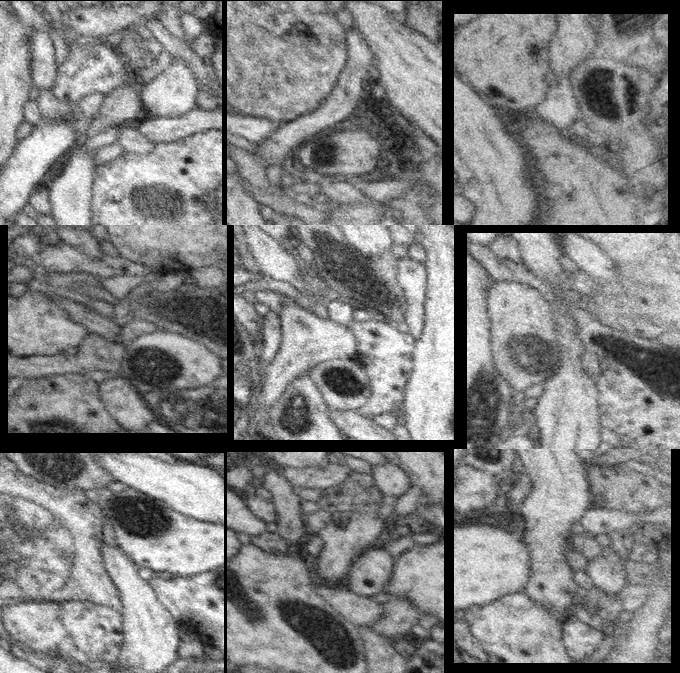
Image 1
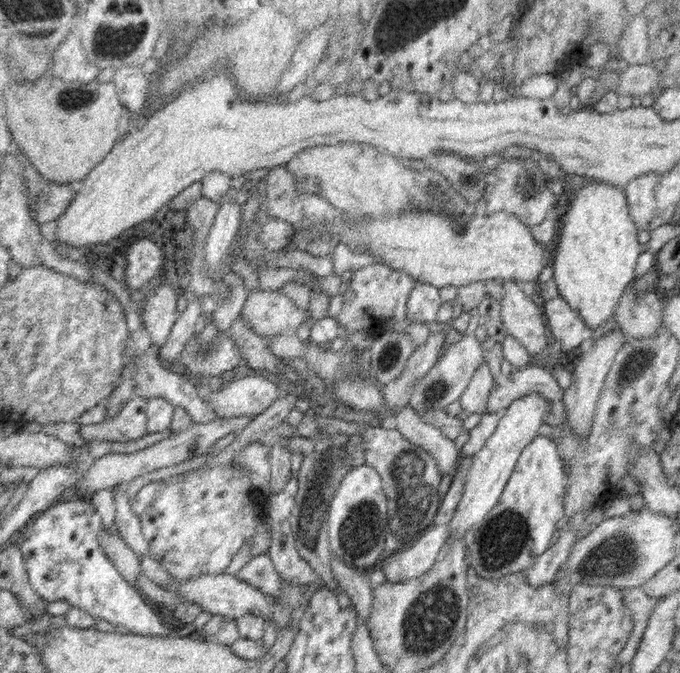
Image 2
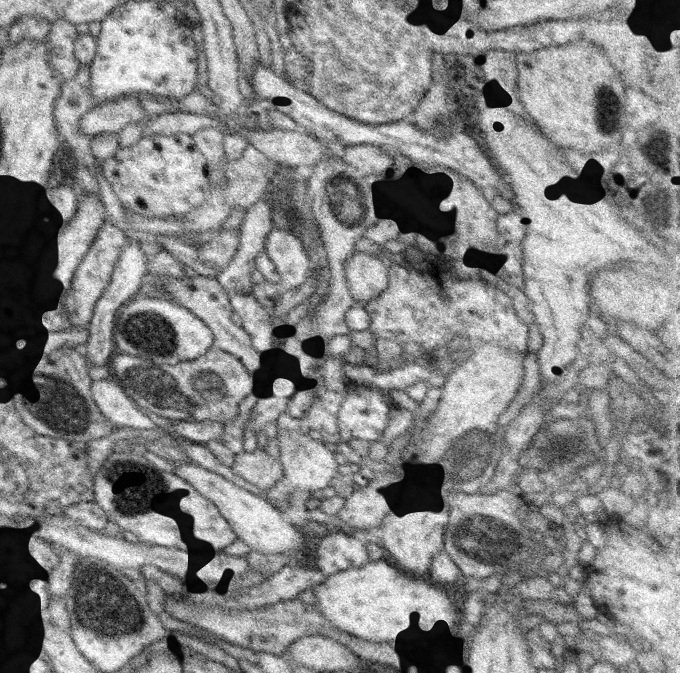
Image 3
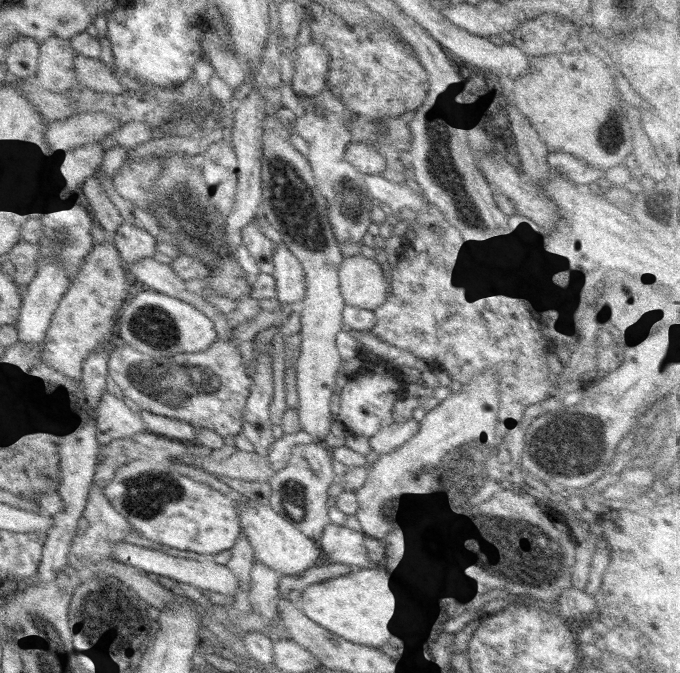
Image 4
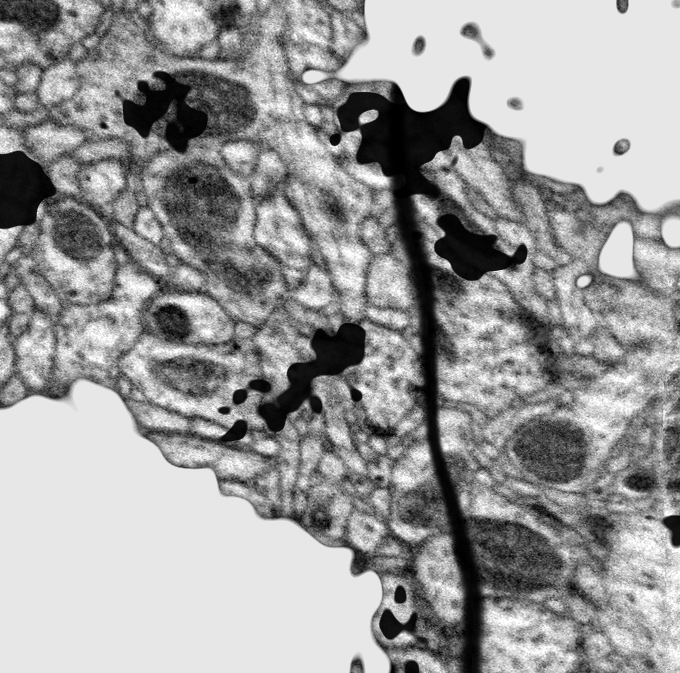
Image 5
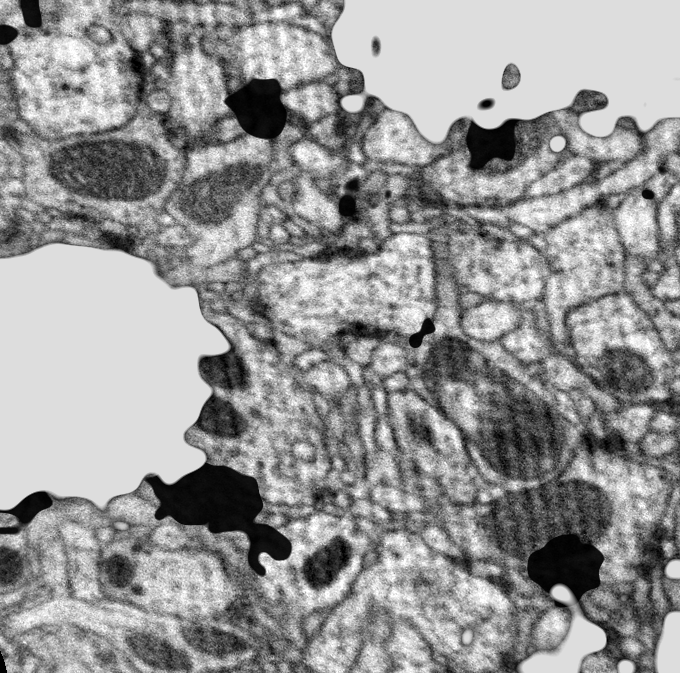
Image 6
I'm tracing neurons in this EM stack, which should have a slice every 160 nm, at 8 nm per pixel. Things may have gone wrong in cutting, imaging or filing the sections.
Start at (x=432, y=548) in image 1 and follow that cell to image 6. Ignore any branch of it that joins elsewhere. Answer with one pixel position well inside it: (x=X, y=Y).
(x=273, y=57)

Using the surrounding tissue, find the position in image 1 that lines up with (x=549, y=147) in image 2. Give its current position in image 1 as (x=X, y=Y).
(x=539, y=515)

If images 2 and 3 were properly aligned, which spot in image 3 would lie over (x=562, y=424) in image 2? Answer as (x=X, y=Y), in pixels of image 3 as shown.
(x=234, y=550)

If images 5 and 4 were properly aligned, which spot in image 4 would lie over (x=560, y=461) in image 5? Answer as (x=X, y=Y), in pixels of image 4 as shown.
(x=576, y=459)

